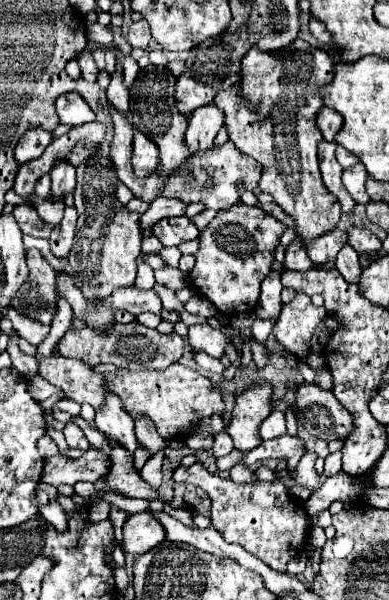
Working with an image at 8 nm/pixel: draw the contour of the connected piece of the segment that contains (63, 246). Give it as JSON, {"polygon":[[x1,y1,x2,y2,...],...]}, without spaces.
{"polygon":[[65,207,65,217,49,237,51,253,55,257,67,257,73,245,78,213,75,207]]}

